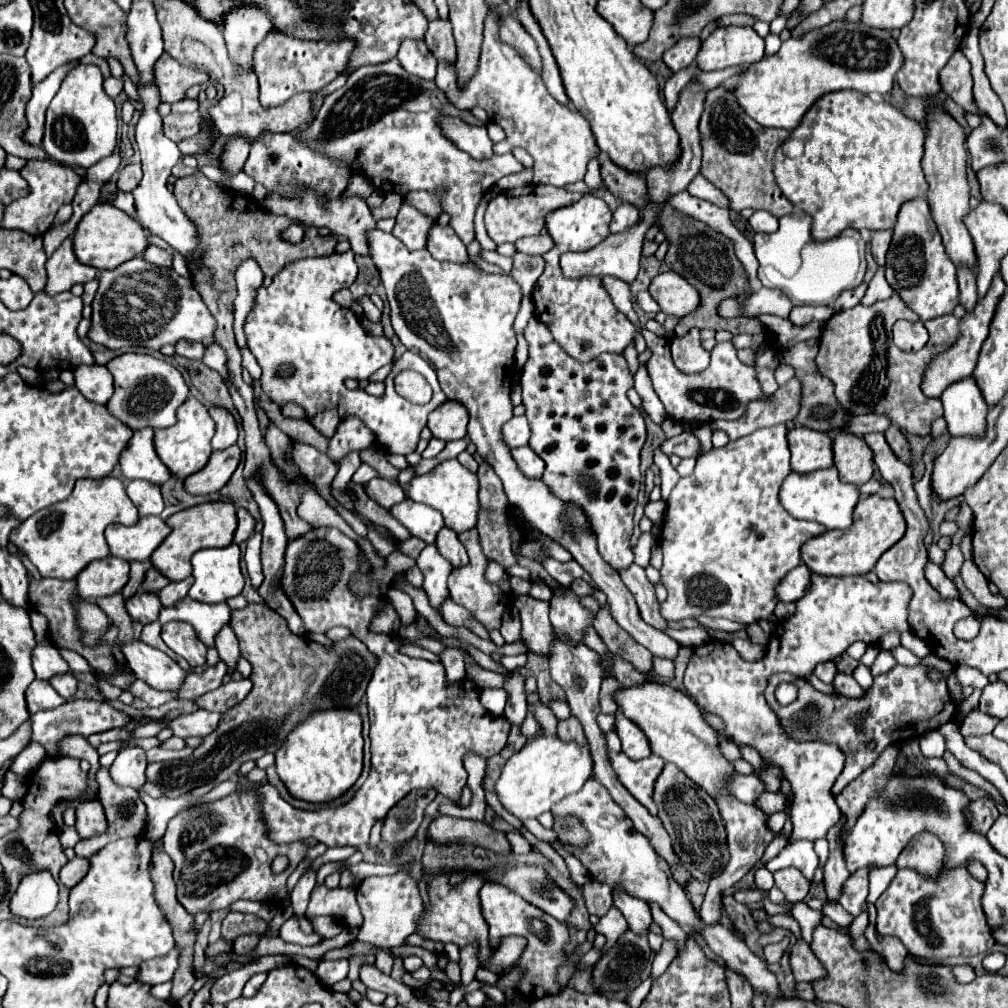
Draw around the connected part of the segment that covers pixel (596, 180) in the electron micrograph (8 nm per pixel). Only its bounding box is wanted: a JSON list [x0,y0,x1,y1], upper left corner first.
[584,157,602,189]

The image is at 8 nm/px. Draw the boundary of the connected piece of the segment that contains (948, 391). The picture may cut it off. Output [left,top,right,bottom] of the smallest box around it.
[940,377,988,435]

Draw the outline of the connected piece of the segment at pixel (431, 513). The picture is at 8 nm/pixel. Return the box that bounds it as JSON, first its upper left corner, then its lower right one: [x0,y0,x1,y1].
[390,499,444,543]

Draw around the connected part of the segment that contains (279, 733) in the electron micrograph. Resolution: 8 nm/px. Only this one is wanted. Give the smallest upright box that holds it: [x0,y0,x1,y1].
[146,603,378,797]

